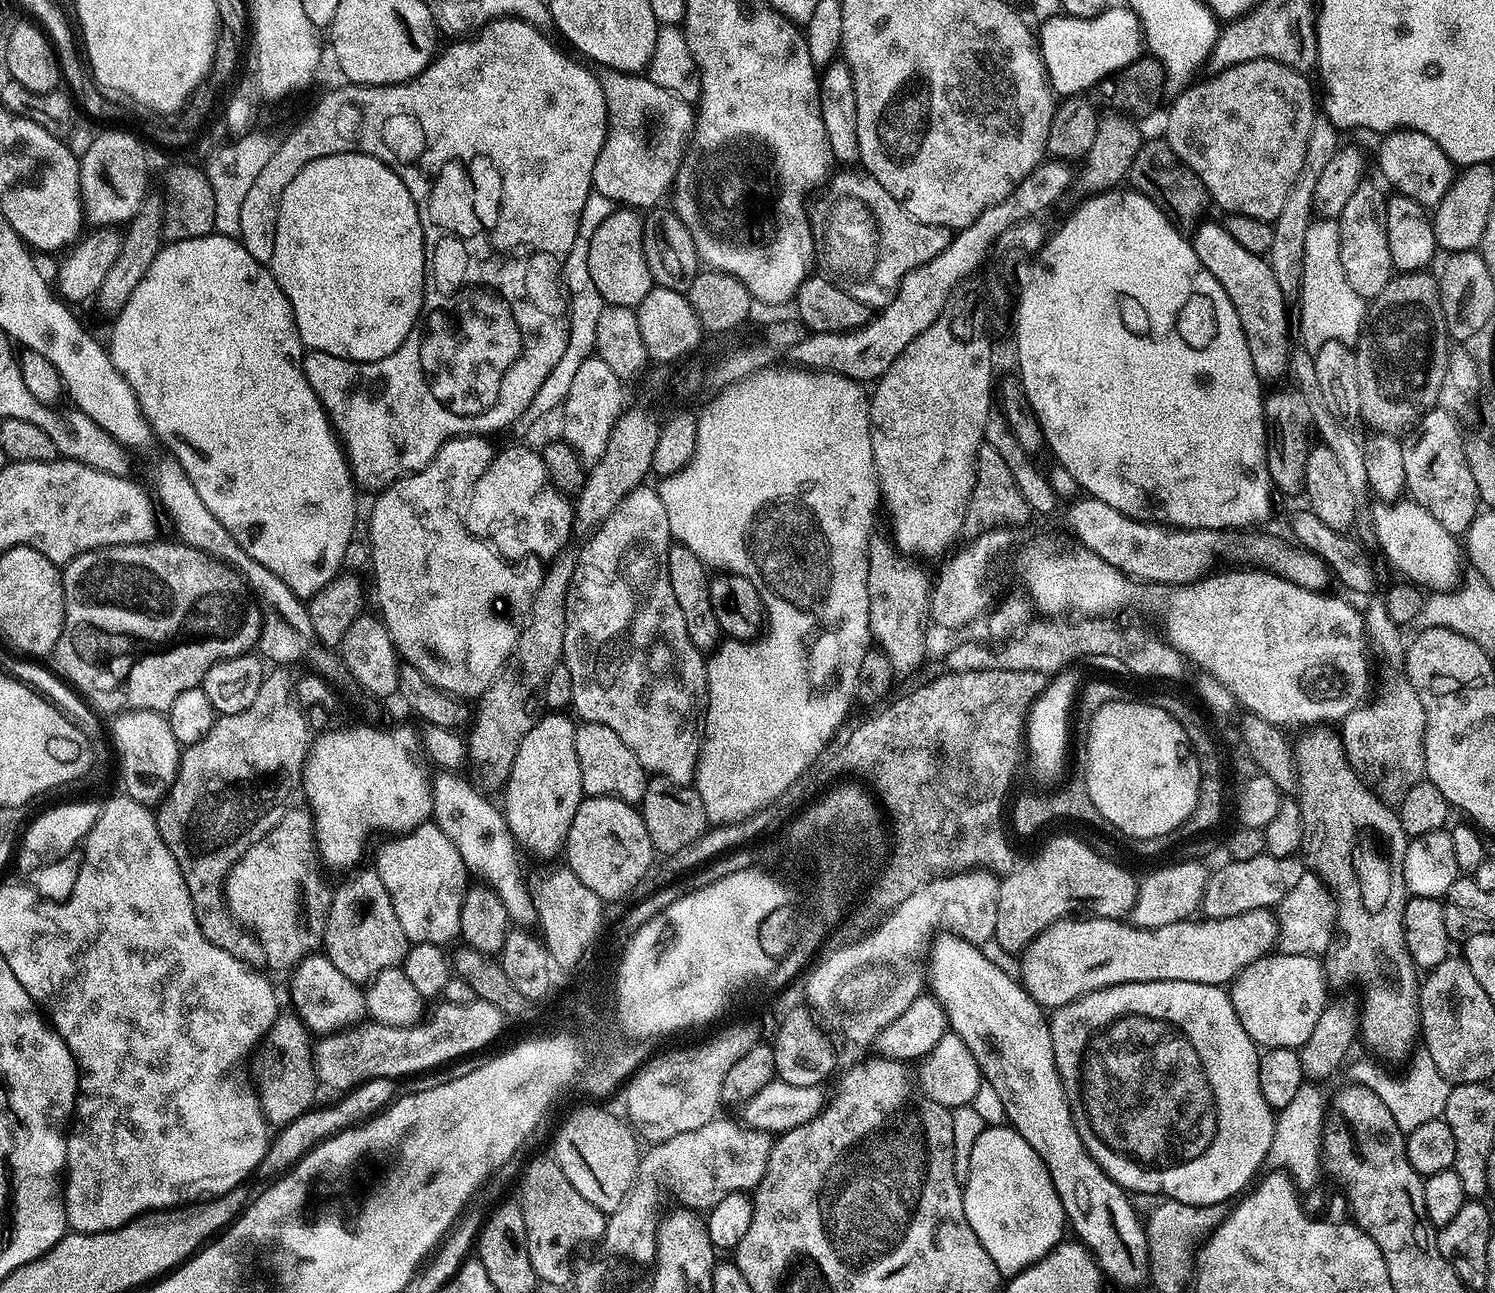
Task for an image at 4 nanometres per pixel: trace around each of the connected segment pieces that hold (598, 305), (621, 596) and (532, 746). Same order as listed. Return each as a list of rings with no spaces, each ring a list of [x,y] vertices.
[[[593,190],[586,198],[586,206],[582,206],[582,218],[578,222],[578,234],[574,246],[564,263],[564,275],[562,283],[568,297],[568,341],[566,351],[562,358],[558,358],[558,366],[550,370],[546,376],[546,382],[538,386],[538,394],[526,406],[526,410],[520,416],[519,427],[528,428],[536,424],[551,408],[559,409],[564,403],[566,394],[570,394],[570,386],[574,382],[574,374],[578,374],[578,366],[586,362],[588,357],[596,351],[596,331],[598,330],[598,314],[606,307],[602,294],[598,294],[598,286],[594,286],[594,278],[590,278],[590,266],[588,265],[588,240],[594,238],[594,230],[602,226],[606,218],[614,211],[614,203],[605,194]]]
[[[641,486],[626,494],[622,502],[611,514],[599,521],[596,533],[575,553],[576,569],[572,585],[566,594],[566,634],[564,635],[563,664],[570,670],[570,679],[574,681],[574,694],[571,707],[576,708],[575,715],[589,724],[610,726],[630,750],[634,750],[634,758],[644,771],[657,776],[664,776],[670,782],[691,785],[696,779],[696,763],[700,761],[700,745],[702,743],[702,717],[708,702],[708,666],[705,653],[699,652],[690,642],[690,634],[686,634],[686,618],[682,618],[682,609],[678,607],[678,598],[674,598],[674,586],[670,586],[668,573],[668,549],[672,547],[672,531],[670,518],[666,518],[666,506],[662,506],[662,498],[655,487]]]
[[[568,714],[541,715],[530,734],[522,738],[522,746],[514,754],[510,778],[502,789],[502,811],[510,834],[525,853],[544,860],[559,852],[561,855],[568,843],[570,822],[574,822],[574,814],[585,799],[582,770],[578,770],[578,754],[574,754],[576,724],[571,715],[564,715]]]

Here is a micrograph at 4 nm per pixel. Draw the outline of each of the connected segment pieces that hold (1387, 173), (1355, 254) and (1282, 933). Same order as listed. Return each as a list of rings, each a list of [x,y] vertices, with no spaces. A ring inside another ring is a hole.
[[[1397,130],[1387,133],[1380,144],[1380,172],[1399,195],[1414,198],[1423,208],[1435,209],[1454,179],[1454,165],[1444,151],[1421,132]]]
[[[1361,182],[1354,194],[1350,194],[1350,202],[1342,206],[1342,214],[1338,218],[1342,270],[1346,274],[1346,282],[1350,282],[1350,290],[1354,290],[1354,294],[1358,294],[1366,302],[1382,294],[1394,275],[1390,242],[1386,242],[1385,203],[1385,193],[1380,193],[1372,184]]]
[[[1306,870],[1302,878],[1298,878],[1298,886],[1286,894],[1274,909],[1276,917],[1276,938],[1278,948],[1283,955],[1323,957],[1331,946],[1336,932],[1336,908],[1332,893],[1311,870]]]

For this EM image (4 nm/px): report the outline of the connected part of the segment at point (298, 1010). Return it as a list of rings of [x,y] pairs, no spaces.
[[[323,954],[307,956],[301,964],[297,964],[292,976],[292,1004],[295,1013],[308,1027],[309,1033],[317,1037],[331,1036],[334,1032],[343,1032],[361,1023],[365,1019],[365,989],[346,978],[334,962],[330,962]]]

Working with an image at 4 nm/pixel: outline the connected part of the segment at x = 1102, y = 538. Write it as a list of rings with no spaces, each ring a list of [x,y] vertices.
[[[1091,498],[1077,499],[1069,508],[1072,509],[1068,512],[1068,524],[1076,531],[1074,534],[1079,543],[1085,544],[1100,558],[1110,562],[1120,572],[1127,573],[1137,581],[1148,581],[1151,584],[1192,584],[1209,575],[1217,567],[1215,564],[1219,560],[1241,560],[1244,563],[1241,565],[1272,572],[1311,592],[1322,592],[1329,587],[1327,584],[1328,580],[1330,581],[1330,569],[1322,557],[1315,556],[1313,552],[1307,552],[1295,542],[1287,544],[1276,536],[1267,536],[1266,533],[1260,532],[1264,530],[1217,530],[1214,528],[1173,530],[1163,524],[1135,520],[1106,506],[1106,502]]]

